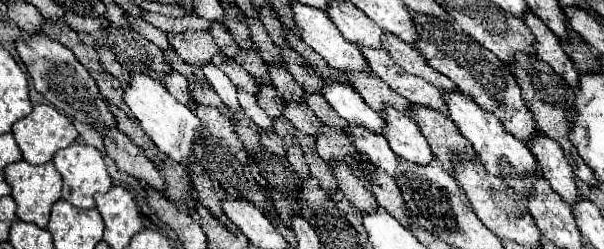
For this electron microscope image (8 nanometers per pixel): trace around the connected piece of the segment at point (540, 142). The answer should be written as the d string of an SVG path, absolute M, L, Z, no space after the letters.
M538 135L530 143L530 151L534 153L534 157L538 161L538 169L542 171L542 177L552 185L552 189L568 205L574 205L580 199L578 187L576 187L574 171L562 153L562 147L554 139L550 139L546 135Z

